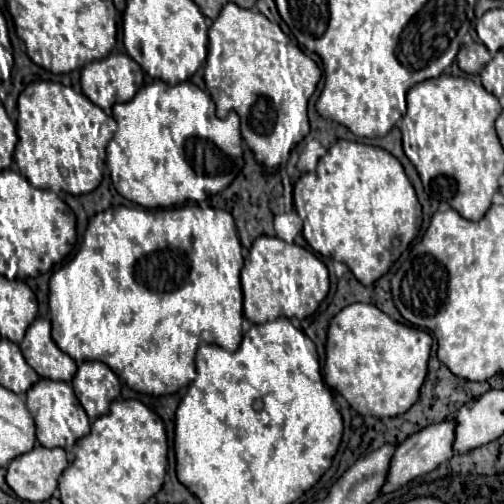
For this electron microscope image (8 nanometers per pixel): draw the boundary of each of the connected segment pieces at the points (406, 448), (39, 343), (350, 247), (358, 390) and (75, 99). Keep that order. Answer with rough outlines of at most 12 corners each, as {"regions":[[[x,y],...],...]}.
{"regions":[[[453,418],[399,444],[383,494],[451,460]],[[35,318],[19,346],[41,378],[71,384],[77,364]],[[337,140],[293,188],[303,236],[379,280],[419,232],[401,162]],[[373,304],[329,320],[325,382],[363,416],[419,398],[431,342]],[[59,82],[19,96],[19,172],[87,194],[117,124]]]}

